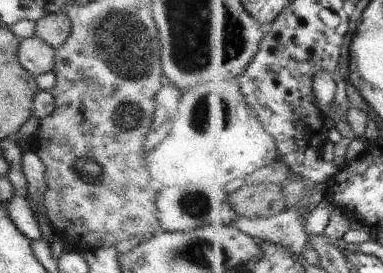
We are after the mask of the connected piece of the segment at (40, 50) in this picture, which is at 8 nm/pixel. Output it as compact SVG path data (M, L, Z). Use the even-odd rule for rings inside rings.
M33 35L21 40L17 55L20 65L36 79L52 70L55 49Z

